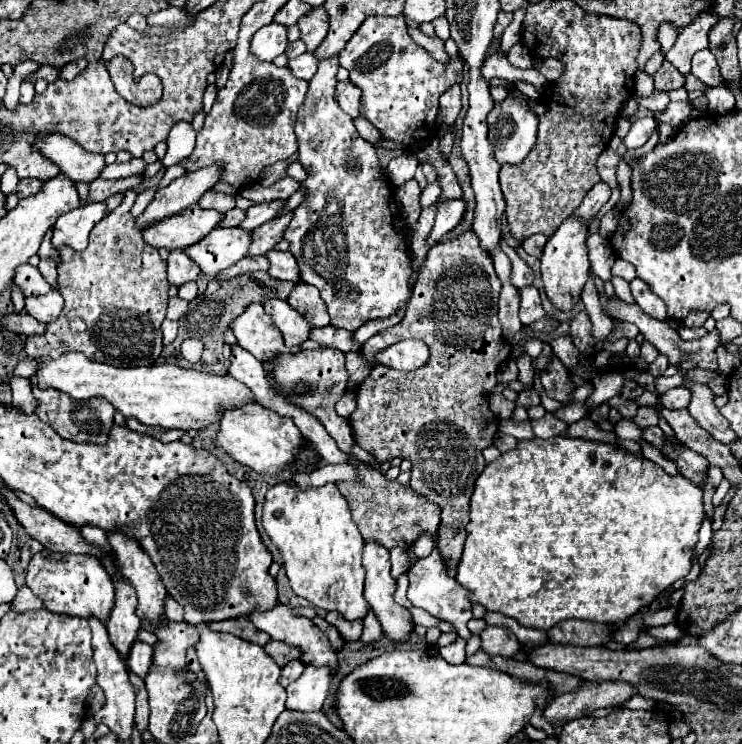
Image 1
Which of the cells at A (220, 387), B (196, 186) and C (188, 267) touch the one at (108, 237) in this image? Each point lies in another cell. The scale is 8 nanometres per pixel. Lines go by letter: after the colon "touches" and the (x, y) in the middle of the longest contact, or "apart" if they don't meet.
A: touches (98, 361)
B: touches (137, 225)
C: touches (166, 274)

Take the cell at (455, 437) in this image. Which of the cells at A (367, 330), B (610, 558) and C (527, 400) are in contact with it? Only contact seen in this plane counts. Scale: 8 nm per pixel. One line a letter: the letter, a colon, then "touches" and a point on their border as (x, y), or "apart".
A: touches (387, 327)
B: touches (469, 514)
C: apart

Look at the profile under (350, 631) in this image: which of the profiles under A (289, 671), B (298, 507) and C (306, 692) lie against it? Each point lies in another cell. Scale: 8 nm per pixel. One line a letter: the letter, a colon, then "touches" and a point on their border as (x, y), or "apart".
A: apart
B: touches (344, 617)
C: apart

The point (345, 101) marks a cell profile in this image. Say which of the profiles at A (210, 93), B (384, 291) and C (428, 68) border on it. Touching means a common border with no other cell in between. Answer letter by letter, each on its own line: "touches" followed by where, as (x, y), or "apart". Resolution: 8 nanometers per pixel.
A: apart
B: touches (339, 105)
C: touches (360, 96)

